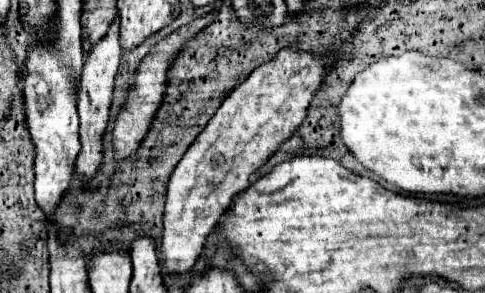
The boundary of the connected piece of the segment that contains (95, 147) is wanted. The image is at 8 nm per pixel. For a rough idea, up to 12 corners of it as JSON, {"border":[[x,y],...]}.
{"border":[[116,17],[86,51],[76,167],[92,177],[102,161],[114,77],[120,65]]}

